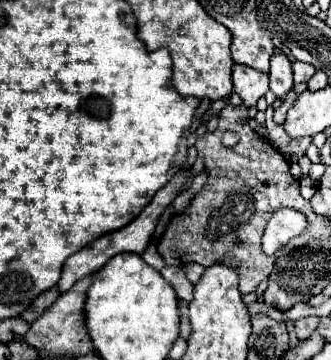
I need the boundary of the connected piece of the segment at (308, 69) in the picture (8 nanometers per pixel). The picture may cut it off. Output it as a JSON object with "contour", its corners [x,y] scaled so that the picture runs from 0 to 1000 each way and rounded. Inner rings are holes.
{"contour":[[[885,167],[885,222],[891,222],[891,233],[903,233],[903,228],[927,228],[946,206],[952,206],[952,189],[946,189],[940,178]]]}

